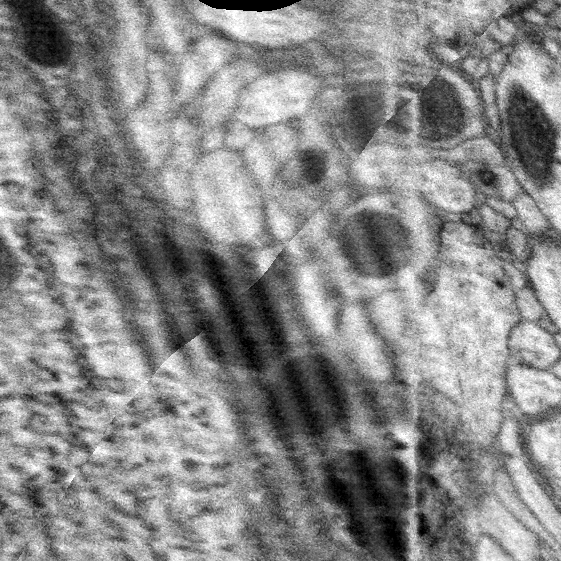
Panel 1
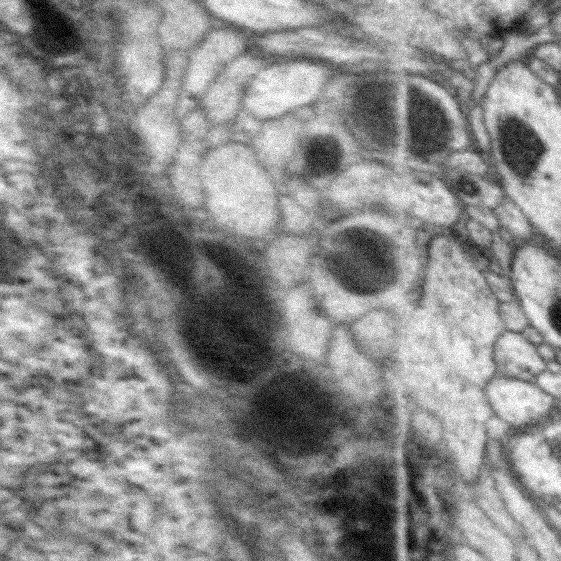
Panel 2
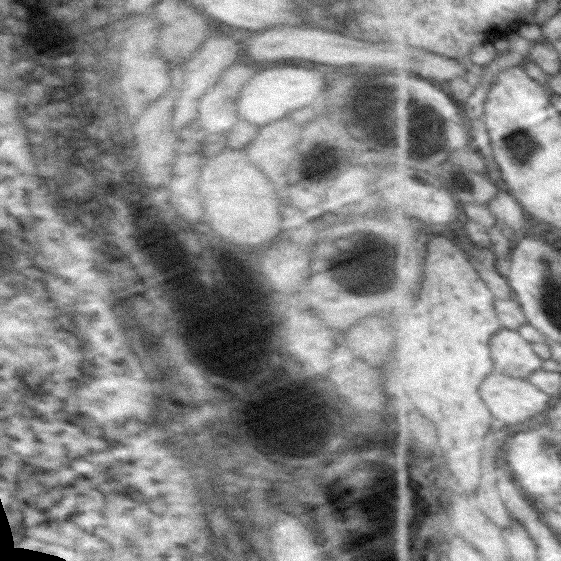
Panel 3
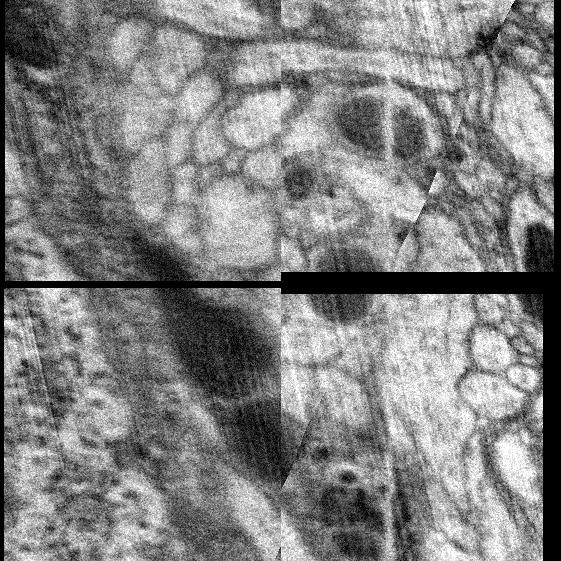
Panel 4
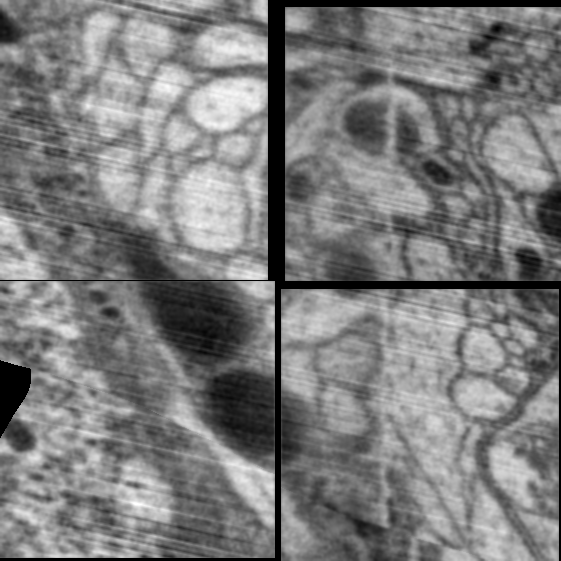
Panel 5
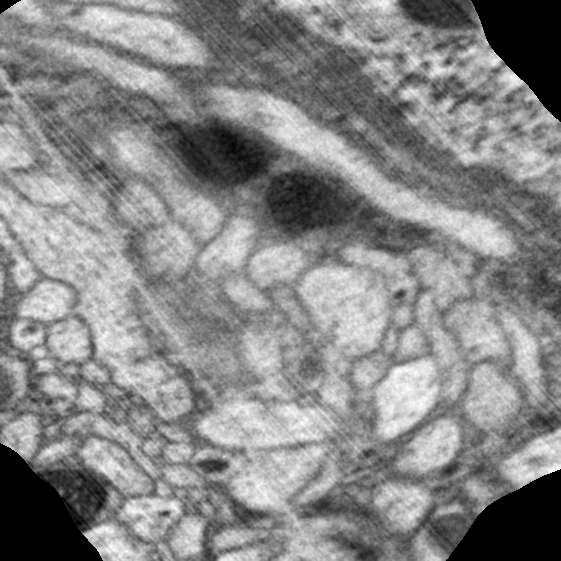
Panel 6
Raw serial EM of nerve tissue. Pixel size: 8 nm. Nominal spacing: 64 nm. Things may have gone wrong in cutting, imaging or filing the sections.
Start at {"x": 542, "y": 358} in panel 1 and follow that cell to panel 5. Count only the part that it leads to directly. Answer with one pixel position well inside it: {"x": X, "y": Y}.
{"x": 483, "y": 354}

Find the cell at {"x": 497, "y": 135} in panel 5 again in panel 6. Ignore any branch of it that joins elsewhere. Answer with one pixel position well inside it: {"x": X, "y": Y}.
{"x": 148, "y": 519}

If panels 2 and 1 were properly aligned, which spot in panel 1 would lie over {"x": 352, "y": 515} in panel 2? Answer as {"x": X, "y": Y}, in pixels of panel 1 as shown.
{"x": 364, "y": 501}

